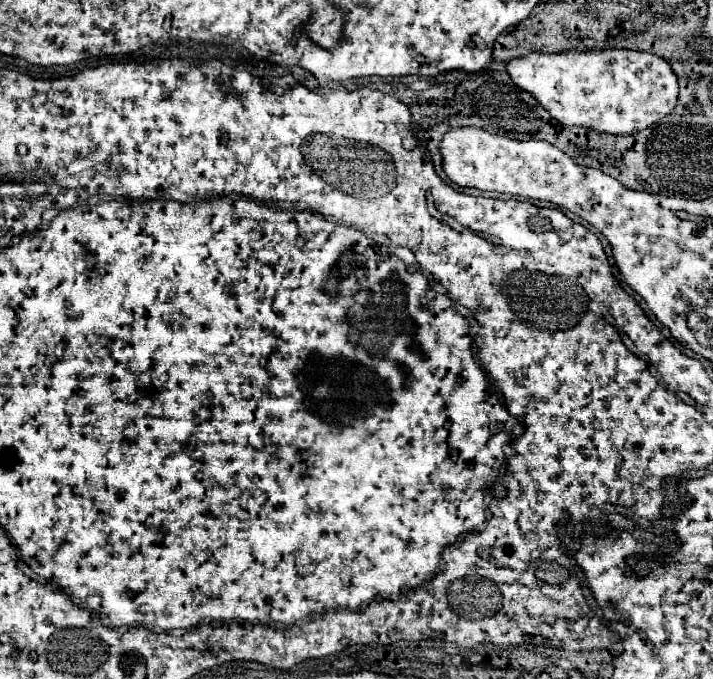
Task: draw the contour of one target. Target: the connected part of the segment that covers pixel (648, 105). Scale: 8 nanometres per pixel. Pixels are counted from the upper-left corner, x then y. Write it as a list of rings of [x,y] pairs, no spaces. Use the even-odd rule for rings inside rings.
[[[608,49],[608,51],[564,51],[554,55],[544,53],[530,53],[528,57],[512,59],[506,63],[506,69],[514,83],[524,91],[532,93],[544,109],[558,119],[564,127],[582,125],[604,133],[636,133],[659,122],[670,114],[678,99],[678,83],[676,75],[672,73],[670,65],[654,55],[642,51],[626,51],[626,49]]]

